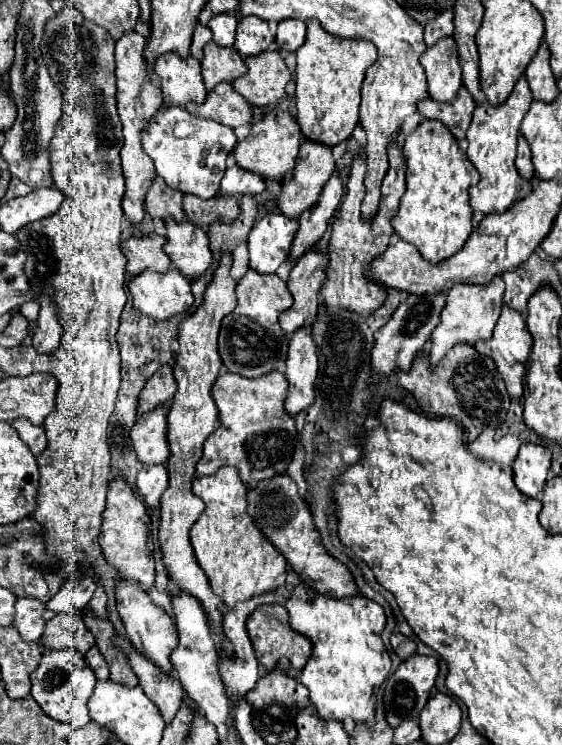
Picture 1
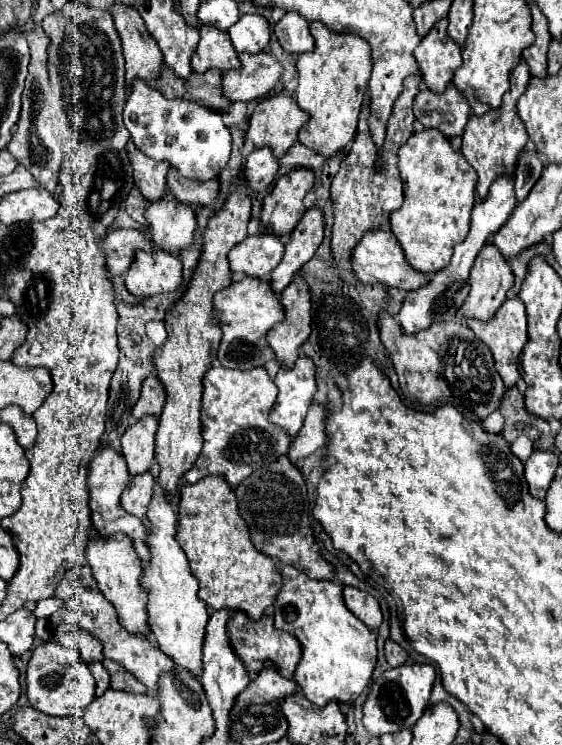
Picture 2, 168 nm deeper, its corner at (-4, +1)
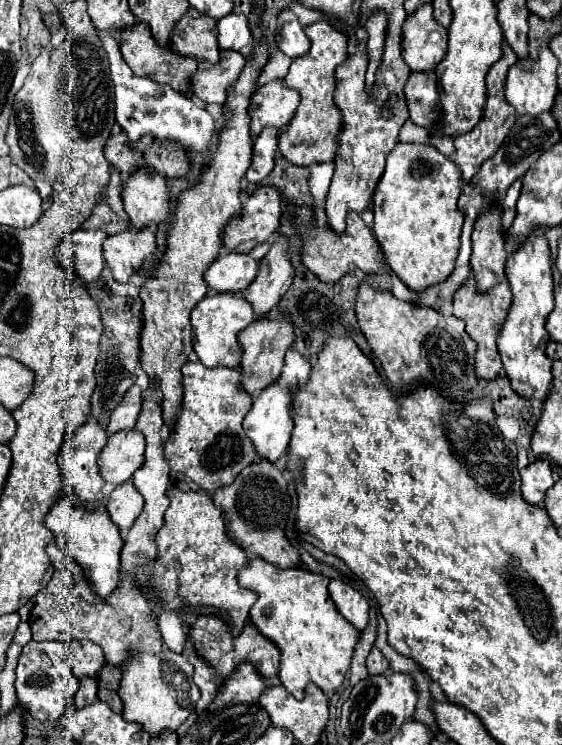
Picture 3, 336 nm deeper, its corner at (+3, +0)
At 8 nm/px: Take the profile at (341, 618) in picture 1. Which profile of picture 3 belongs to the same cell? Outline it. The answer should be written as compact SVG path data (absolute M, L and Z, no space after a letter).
M252 559L248 567L240 571L238 583L258 593L258 599L250 609L250 619L266 639L280 647L282 659L278 677L286 691L296 699L304 699L310 683L326 693L336 691L350 671L360 631L368 625L368 601L362 593L342 581L330 581L304 567L280 569L264 559Z

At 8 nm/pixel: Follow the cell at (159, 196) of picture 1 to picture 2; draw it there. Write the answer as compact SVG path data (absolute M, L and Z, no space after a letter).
M139 150L127 152L127 156L131 158L131 166L133 166L133 180L135 186L141 190L141 194L147 200L157 200L159 196L163 196L163 192L167 190L165 184L165 176L167 176L167 162L151 162L151 158L147 158L145 154L139 154Z

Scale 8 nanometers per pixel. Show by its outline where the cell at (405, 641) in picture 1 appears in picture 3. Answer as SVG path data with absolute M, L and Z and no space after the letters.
M372 647L368 659L366 659L366 665L368 665L368 671L372 675L380 675L380 673L388 673L390 671L390 665L388 665L388 659L376 649Z

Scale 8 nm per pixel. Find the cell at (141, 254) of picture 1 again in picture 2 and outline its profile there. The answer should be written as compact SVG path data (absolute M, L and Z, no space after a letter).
M131 228L111 230L107 238L103 238L101 246L103 246L103 252L107 254L107 272L111 276L125 274L129 270L135 250L145 250L145 252L153 250L145 234L141 230L131 230Z

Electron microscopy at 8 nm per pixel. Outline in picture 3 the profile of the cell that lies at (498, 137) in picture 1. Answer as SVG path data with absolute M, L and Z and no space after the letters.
M504 43L504 55L500 61L496 61L492 65L492 69L488 71L488 77L486 77L486 83L488 83L488 99L486 99L486 107L484 107L484 115L482 119L478 121L478 125L468 131L468 133L462 133L458 137L454 137L454 155L450 157L452 161L458 163L458 167L462 169L462 179L464 181L470 181L482 167L482 163L486 159L490 159L498 149L500 149L500 143L506 139L508 131L512 129L512 125L516 123L516 111L512 109L510 103L506 103L506 97L504 97L504 85L506 85L506 75L508 75L508 69L518 61L516 53L512 53L512 49L508 47L508 43Z

